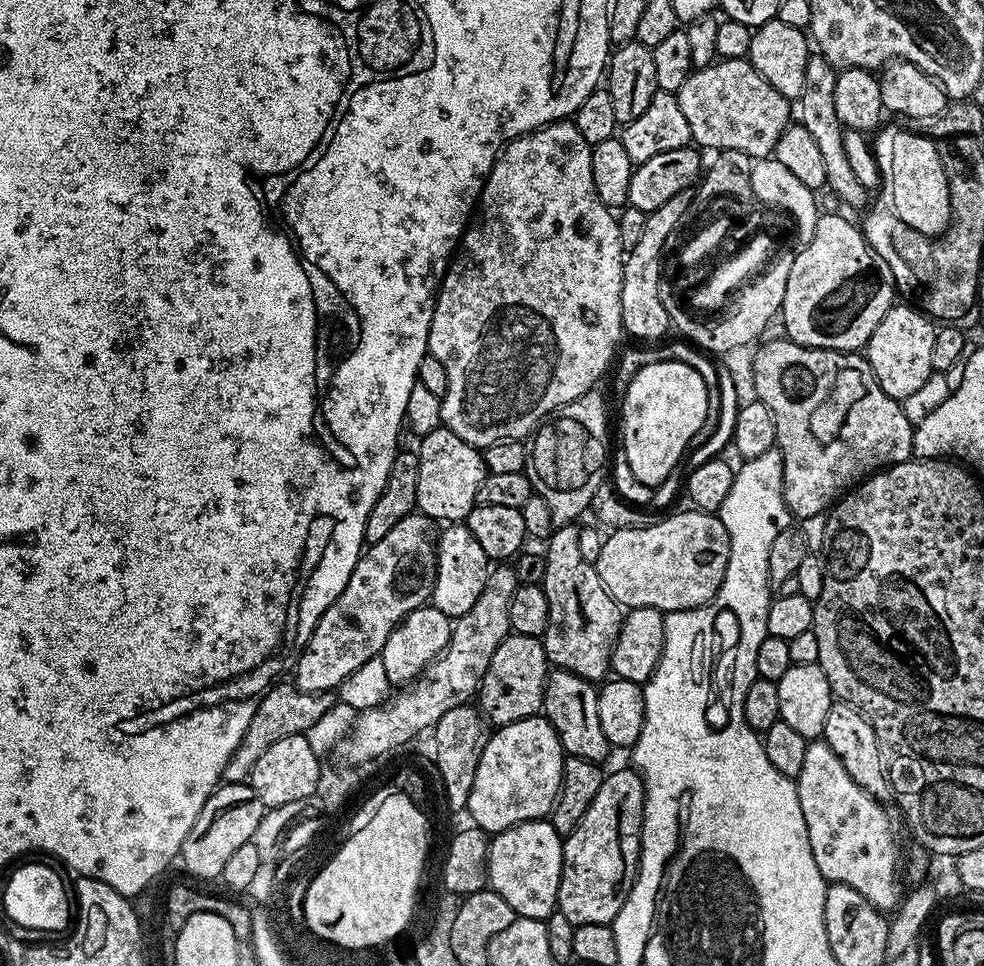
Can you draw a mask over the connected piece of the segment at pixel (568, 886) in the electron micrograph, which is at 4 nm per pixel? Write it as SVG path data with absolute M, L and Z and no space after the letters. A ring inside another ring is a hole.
M635 767L609 771L590 810L569 836L563 837L562 876L556 907L572 925L611 925L622 910L640 869L640 831L644 825L644 780Z

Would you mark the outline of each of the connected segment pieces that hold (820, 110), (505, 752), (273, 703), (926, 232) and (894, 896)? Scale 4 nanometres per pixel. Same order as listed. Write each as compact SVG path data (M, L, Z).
M819 54L809 55L806 62L806 79L803 81L803 90L798 101L798 120L806 126L806 130L810 130L822 154L822 159L826 161L827 187L838 196L841 205L848 207L849 204L852 208L863 209L869 203L870 192L862 186L862 182L858 182L858 177L854 174L849 159L846 158L844 145L846 129L838 118L837 107L834 106L834 86L837 75L838 69L827 58Z
M543 715L497 727L488 737L474 774L474 790L470 790L466 809L467 815L472 815L471 823L495 834L522 822L545 819L560 794L565 755L554 726Z
M292 682L278 684L269 687L259 697L254 718L250 718L250 726L246 726L246 734L242 734L242 742L238 742L238 750L234 752L230 762L224 768L223 783L245 783L251 777L254 762L258 762L258 758L262 758L262 754L266 754L266 750L270 750L274 742L279 742L281 738L307 734L310 726L314 726L314 722L318 722L318 718L322 718L322 714L326 714L326 710L330 710L334 703L331 695L302 692Z
M902 130L895 139L893 170L895 179L894 210L906 226L923 236L943 236L952 224L952 188L944 169L944 157L937 141L929 136Z
M820 738L809 743L802 774L794 779L798 806L802 806L802 818L806 818L810 854L814 854L822 878L829 884L845 884L858 890L875 908L891 913L902 899L902 864L900 868L900 848L885 805L846 774L838 754Z

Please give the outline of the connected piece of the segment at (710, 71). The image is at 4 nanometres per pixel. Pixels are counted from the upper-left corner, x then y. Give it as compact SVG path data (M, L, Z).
M746 58L717 59L706 68L693 70L686 78L686 82L682 82L676 97L682 106L686 123L690 126L693 141L701 149L742 150L742 154L753 158L768 158L775 153L778 138L782 138L782 134L794 120L794 108L790 101L782 94L778 94L778 90L774 90L774 86L770 86L770 82L766 82L766 78L762 78L762 74L758 74L758 70L754 70L754 66Z

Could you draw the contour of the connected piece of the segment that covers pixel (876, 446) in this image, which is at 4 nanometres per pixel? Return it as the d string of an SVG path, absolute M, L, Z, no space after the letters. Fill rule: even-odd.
M781 338L781 340L772 340L769 344L761 343L760 349L756 352L756 357L752 360L752 384L756 387L754 392L755 399L761 400L770 410L774 418L776 427L776 448L782 458L784 467L784 501L788 507L789 513L800 520L808 520L811 516L823 517L831 509L832 505L844 495L845 492L856 487L857 484L868 479L873 472L878 472L892 467L894 464L901 464L907 460L913 459L912 434L914 425L911 424L903 412L901 401L895 400L890 394L878 386L876 376L872 368L868 365L867 359L856 352L836 352L832 348L807 348L801 344L795 344L792 340Z

